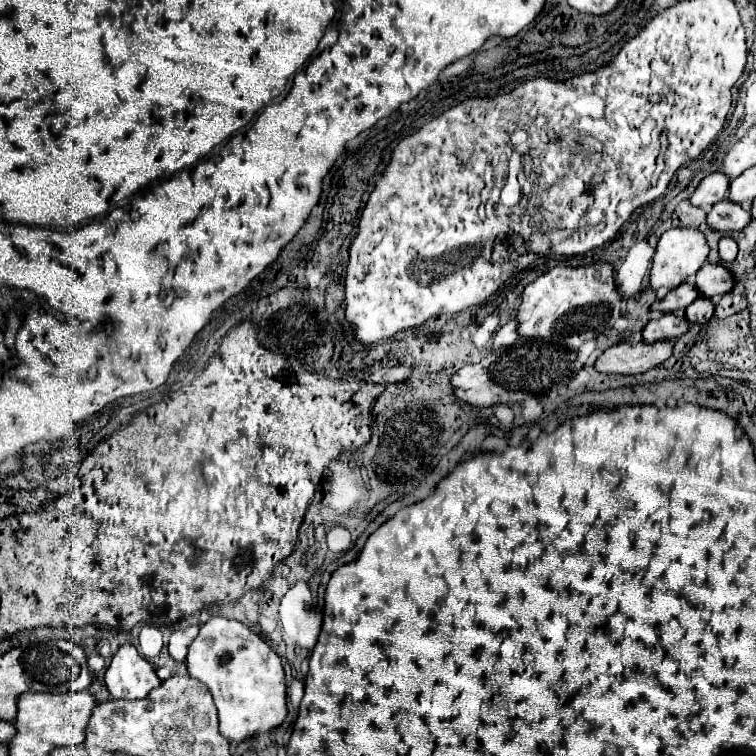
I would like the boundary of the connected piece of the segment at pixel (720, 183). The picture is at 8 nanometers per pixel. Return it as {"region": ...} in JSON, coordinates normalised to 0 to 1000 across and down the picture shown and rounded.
{"region":[[[948,226],[948,229],[940,229],[935,231],[925,247],[919,250],[919,255],[911,261],[914,271],[919,274],[927,274],[927,276],[940,276],[946,269],[956,266],[962,261],[962,253],[964,253],[964,237]]]}

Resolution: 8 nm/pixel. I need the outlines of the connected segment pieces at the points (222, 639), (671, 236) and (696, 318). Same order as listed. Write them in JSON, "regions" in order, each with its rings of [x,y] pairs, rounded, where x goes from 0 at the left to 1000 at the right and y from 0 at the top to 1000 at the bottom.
{"regions":[[[[282,816],[266,827],[247,866],[250,893],[274,906],[290,940],[290,967],[303,980],[321,980],[335,970],[356,967],[380,946],[377,890],[369,866],[329,829]]],[[[885,303],[874,311],[869,321],[869,332],[864,337],[864,351],[861,351],[861,382],[893,382],[903,374],[917,374],[919,361],[927,356],[930,345],[938,337],[938,324],[930,313],[927,306],[922,303]]],[[[933,393],[919,396],[906,411],[906,422],[911,427],[935,427],[940,422],[940,417],[943,417],[943,401]]]]}

